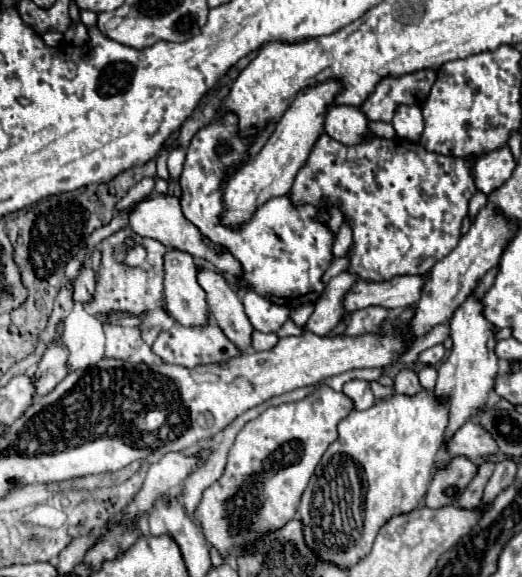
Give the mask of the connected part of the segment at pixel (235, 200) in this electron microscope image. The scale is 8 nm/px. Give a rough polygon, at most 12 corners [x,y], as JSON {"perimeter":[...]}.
{"perimeter":[[340,90],[298,94],[264,148],[222,192],[222,226],[240,228],[286,196]]}

